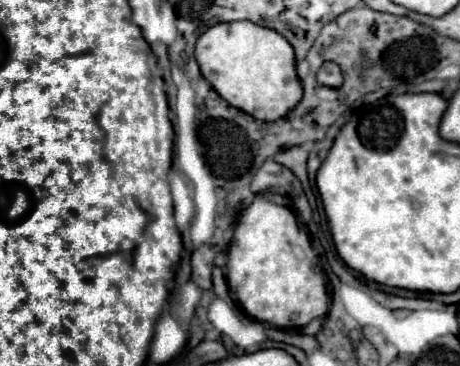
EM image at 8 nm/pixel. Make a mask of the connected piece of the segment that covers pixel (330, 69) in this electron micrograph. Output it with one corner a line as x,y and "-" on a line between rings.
331,61
323,63
321,69
319,69
319,73
317,73
317,81
319,81
321,85
325,85
325,87
333,87
333,89
341,87
343,75
341,75
339,65
335,65
335,63
331,63

